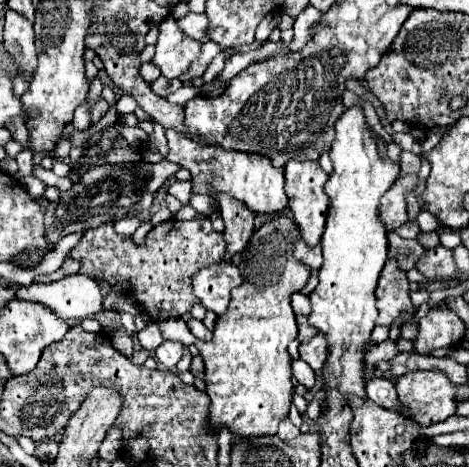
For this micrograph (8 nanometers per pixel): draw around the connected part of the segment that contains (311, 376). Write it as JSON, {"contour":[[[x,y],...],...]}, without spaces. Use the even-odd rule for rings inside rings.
{"contour":[[[293,360],[293,376],[305,388],[313,388],[313,384],[315,384],[315,372],[311,370],[311,366],[307,366],[307,362]]]}

